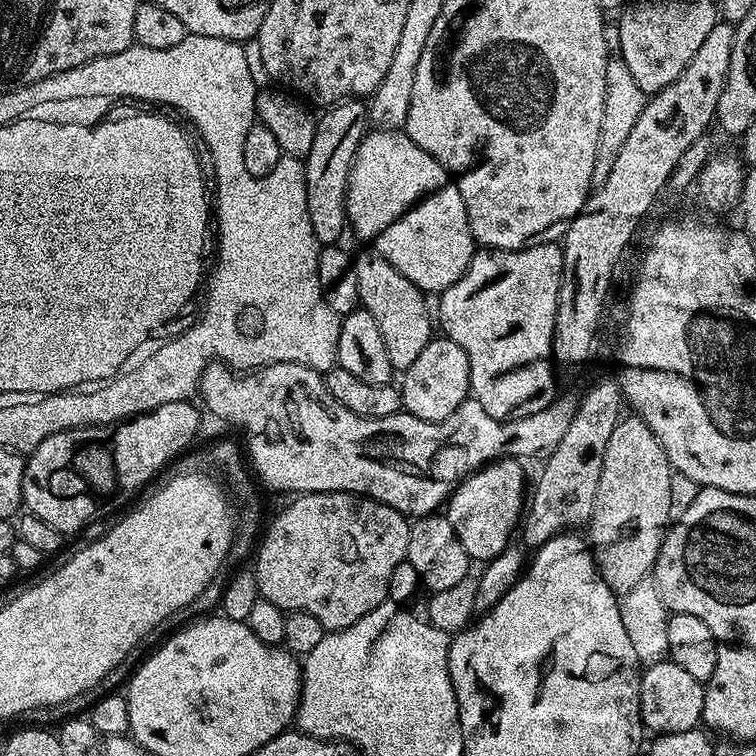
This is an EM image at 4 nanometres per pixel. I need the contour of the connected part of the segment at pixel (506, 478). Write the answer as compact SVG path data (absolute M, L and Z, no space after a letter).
M501 458L484 465L479 472L469 474L460 485L452 491L446 501L446 515L450 526L454 526L454 534L458 534L458 542L462 542L462 550L466 550L469 561L487 562L493 560L502 549L509 547L512 531L517 531L526 512L526 488L524 492L524 468L519 459Z

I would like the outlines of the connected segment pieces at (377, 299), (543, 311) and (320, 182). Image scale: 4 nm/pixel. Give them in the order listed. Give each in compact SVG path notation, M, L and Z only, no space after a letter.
M371 250L355 257L354 267L358 278L358 294L360 307L364 308L378 322L378 331L382 334L382 342L386 342L386 354L390 358L390 366L402 374L426 350L426 346L434 339L434 316L428 313L425 293L421 292L414 282L410 282L390 262L377 256Z
M533 242L529 248L520 248L517 252L501 252L499 250L478 250L472 256L470 266L462 274L462 278L458 278L458 282L454 282L454 286L450 286L445 292L439 293L440 300L440 316L438 312L438 324L442 327L443 335L449 340L458 342L458 346L462 346L462 350L466 350L466 358L470 358L470 393L471 399L477 400L482 406L482 410L486 410L486 414L490 414L490 418L498 418L499 420L513 419L514 412L516 416L529 416L530 414L538 414L538 410L542 410L547 404L552 403L558 395L556 389L556 376L552 373L554 369L554 357L552 354L552 335L554 334L554 326L556 325L556 311L558 310L558 298L560 297L560 281L564 275L564 249L556 242Z
M345 98L331 105L324 117L316 121L314 142L303 161L306 178L306 210L310 226L314 226L314 238L322 246L336 246L348 228L346 190L352 163L361 140L369 127L368 106L363 99Z

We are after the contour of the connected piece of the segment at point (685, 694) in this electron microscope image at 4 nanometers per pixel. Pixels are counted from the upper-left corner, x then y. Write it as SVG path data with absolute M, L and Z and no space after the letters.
M671 658L647 665L640 673L640 717L652 734L665 736L693 731L704 719L704 684Z

